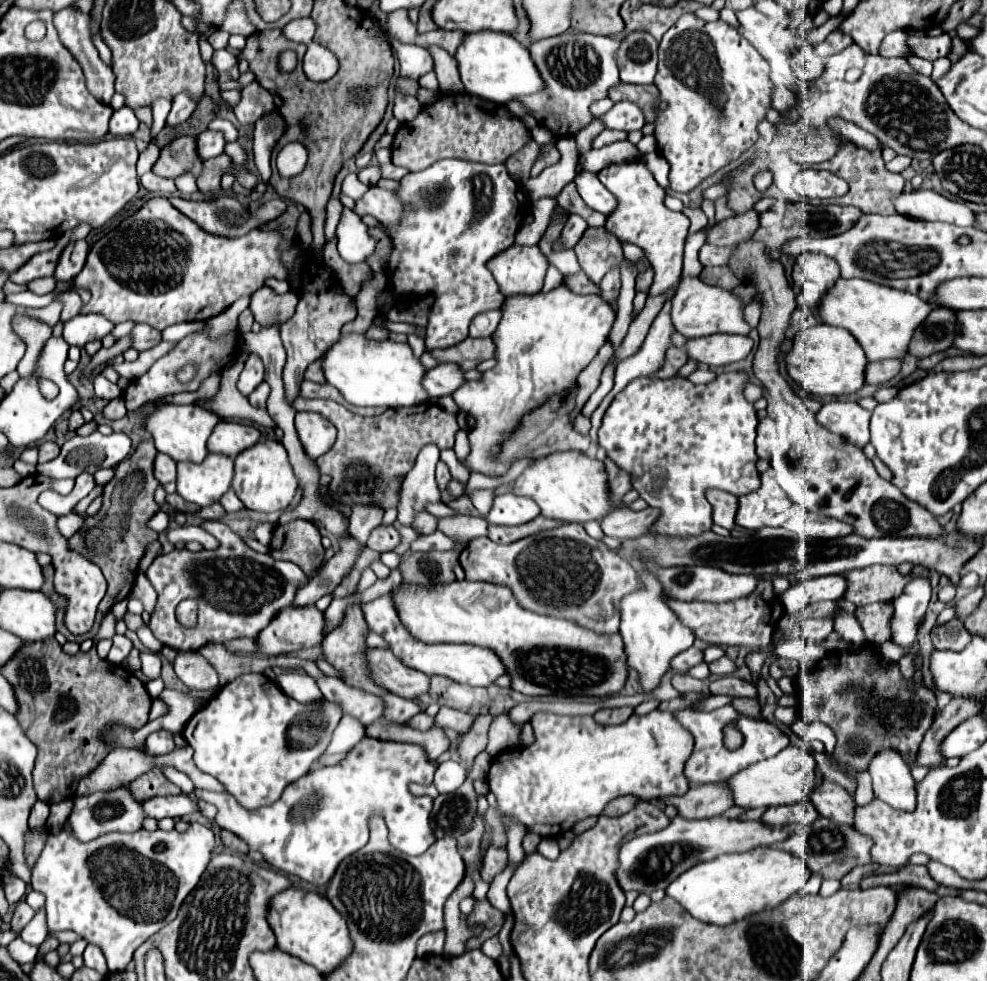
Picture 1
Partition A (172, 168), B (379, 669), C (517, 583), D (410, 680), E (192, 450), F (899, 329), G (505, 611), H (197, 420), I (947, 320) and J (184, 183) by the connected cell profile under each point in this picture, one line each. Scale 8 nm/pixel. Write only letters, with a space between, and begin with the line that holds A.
A
B D
C
E H
F
G
I
J

